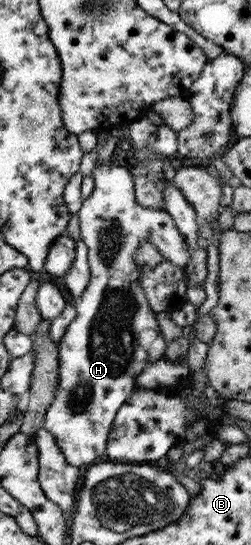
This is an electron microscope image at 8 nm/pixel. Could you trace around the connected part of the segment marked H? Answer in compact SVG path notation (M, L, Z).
M110 162L95 167L91 172L94 178L93 192L88 199L84 199L77 213L80 241L88 252L90 281L81 298L75 302L75 318L58 344L58 385L44 422L44 427L54 434L62 452L66 453L67 460L76 467L90 466L97 462L97 458L106 454L106 444L109 442L110 431L113 430L118 411L132 392L143 389L136 383L136 378L143 374L151 363L166 354L165 342L159 334L155 312L147 306L147 300L143 296L129 296L129 282L139 278L135 252L141 248L141 244L149 242L161 252L165 260L179 268L185 269L191 259L185 237L179 233L173 217L166 210L149 208L137 199L133 171L131 166L117 167Z

